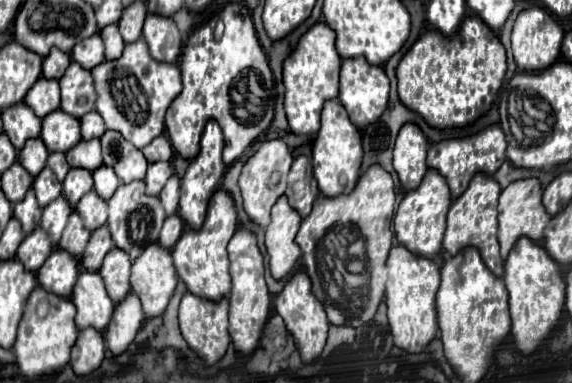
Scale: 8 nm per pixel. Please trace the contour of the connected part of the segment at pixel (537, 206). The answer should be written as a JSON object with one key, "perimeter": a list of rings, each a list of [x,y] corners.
{"perimeter":[[[523,178],[511,182],[499,196],[499,244],[501,244],[501,256],[507,258],[509,250],[517,242],[519,236],[529,236],[535,242],[543,240],[543,230],[547,226],[547,220],[551,214],[545,210],[543,202],[543,186],[539,178]]]}

